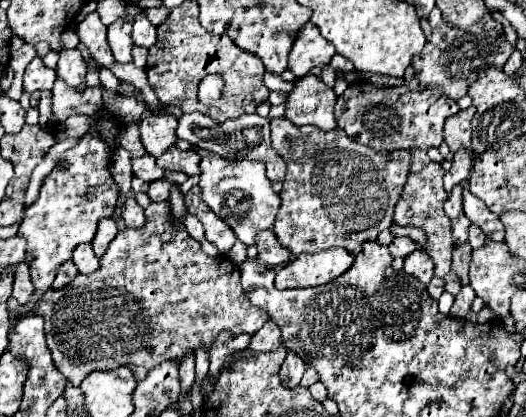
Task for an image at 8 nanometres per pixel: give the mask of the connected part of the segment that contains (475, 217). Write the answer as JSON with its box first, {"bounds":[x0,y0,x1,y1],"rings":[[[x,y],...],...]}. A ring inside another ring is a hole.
{"bounds":[463,188,503,240],"rings":[[[469,188],[463,190],[463,212],[465,212],[465,216],[473,224],[477,224],[487,234],[487,238],[491,238],[491,240],[503,240],[503,236],[489,236],[489,234],[493,234],[497,230],[503,230],[503,224],[477,196],[473,196],[469,192]]]}

